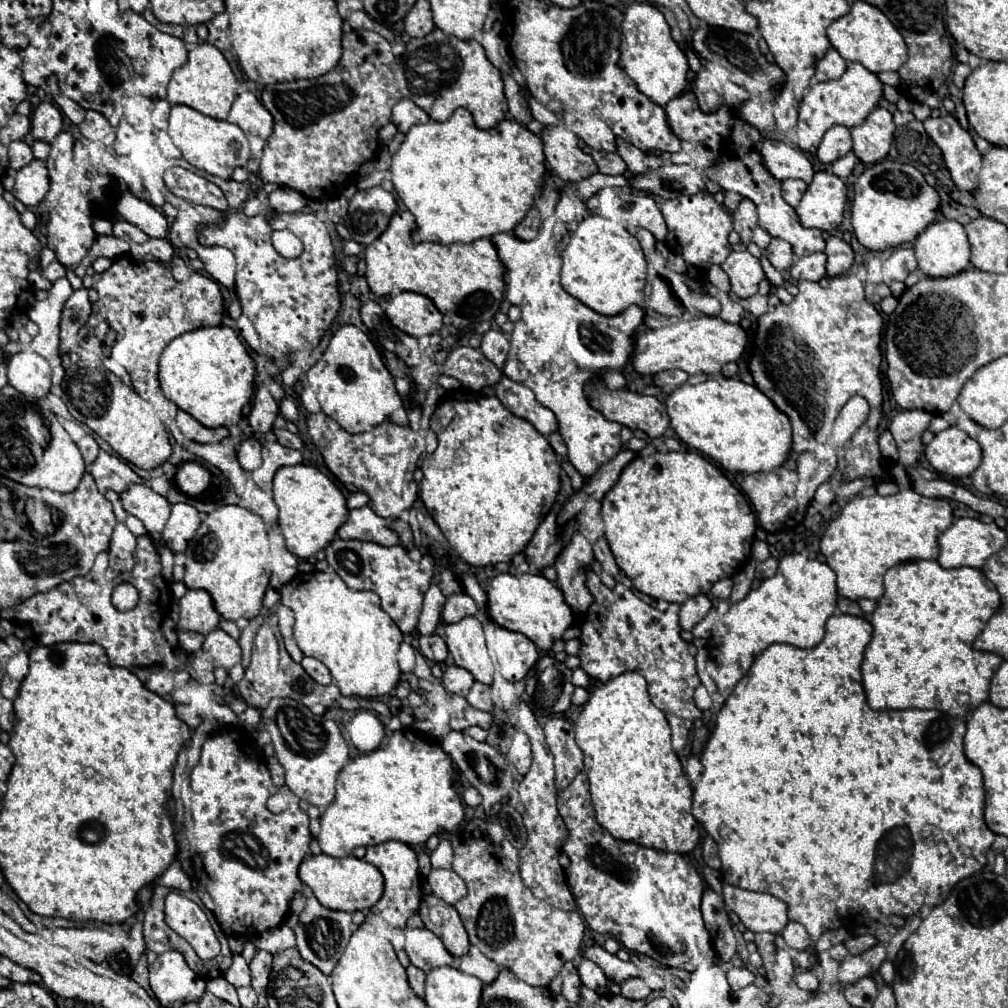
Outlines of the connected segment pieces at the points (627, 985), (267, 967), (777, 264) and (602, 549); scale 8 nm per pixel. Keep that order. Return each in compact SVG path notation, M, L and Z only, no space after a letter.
M631 977L631 979L625 979L621 983L621 995L623 997L629 997L629 999L647 999L649 993L651 993L651 989L639 977Z
M257 951L253 961L249 963L251 969L251 987L255 989L257 995L261 995L267 987L269 981L269 971L271 971L271 953L267 951Z
M773 239L763 253L777 271L785 271L785 269L789 269L793 265L791 245L787 241L783 241L783 239Z
M601 537L601 539L597 539L597 543L593 545L593 553L595 553L595 559L601 563L601 567L607 571L607 573L611 573L611 575L617 575L619 573L619 569L617 569L617 565L615 565L615 559L613 559L613 553L611 553L611 549L609 549L609 543Z

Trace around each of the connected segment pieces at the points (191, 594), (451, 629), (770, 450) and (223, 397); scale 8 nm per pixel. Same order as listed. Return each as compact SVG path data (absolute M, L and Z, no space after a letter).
M189 589L183 599L179 599L179 627L195 633L209 633L217 627L219 613L213 607L213 601L203 589Z
M475 617L445 625L445 643L455 665L471 671L475 681L491 685L495 667L487 655L483 627Z
M715 377L701 383L683 383L665 399L671 427L683 443L721 463L728 472L775 471L787 457L791 425L767 395L737 377Z
M199 327L175 337L161 353L159 361L159 385L165 397L175 403L179 409L195 417L201 425L207 427L229 427L241 419L241 407L249 401L253 393L253 359L249 357L247 349L239 341L239 335L231 327Z

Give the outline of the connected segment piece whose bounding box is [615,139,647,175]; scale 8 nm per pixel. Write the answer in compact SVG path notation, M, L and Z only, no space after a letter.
M617 139L617 153L623 157L627 169L637 175L637 173L645 173L647 171L647 165L645 165L645 153L641 149L637 149L635 145L631 145L629 141L623 141L623 139Z

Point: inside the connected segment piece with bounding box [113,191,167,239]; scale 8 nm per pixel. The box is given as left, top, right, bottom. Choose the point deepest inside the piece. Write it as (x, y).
(150, 219)

